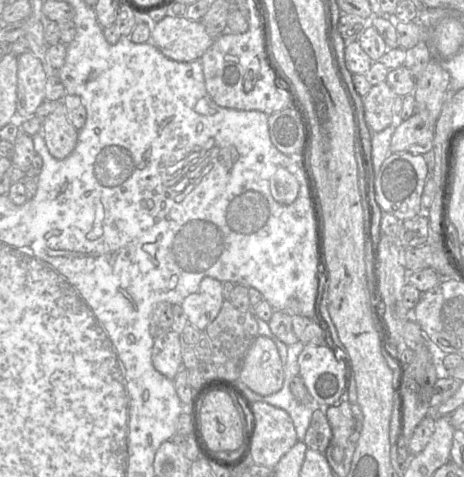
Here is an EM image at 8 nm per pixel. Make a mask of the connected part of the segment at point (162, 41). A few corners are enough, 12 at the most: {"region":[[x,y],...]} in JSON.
{"region":[[165,16],[150,42],[177,62],[200,60],[212,37],[200,21]]}

